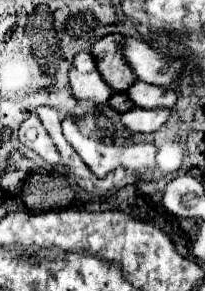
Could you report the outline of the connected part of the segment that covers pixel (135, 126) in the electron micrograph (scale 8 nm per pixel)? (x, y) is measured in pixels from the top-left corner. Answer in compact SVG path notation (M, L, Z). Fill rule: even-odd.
M133 108L121 116L121 122L131 132L155 132L167 122L169 114L171 114L171 110L139 110L139 108Z

